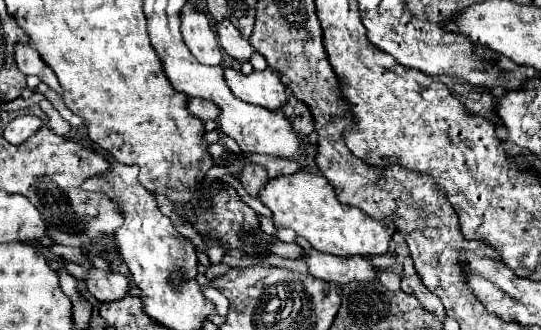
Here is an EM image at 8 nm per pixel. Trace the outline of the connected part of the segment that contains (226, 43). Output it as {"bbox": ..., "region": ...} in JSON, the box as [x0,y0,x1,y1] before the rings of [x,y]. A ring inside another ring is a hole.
{"bbox":[216,21,256,63],"region":[[[230,21],[218,23],[218,25],[216,25],[216,31],[218,31],[218,39],[220,39],[222,49],[224,49],[232,59],[236,59],[236,61],[240,61],[240,63],[246,63],[246,61],[250,61],[250,57],[256,53],[256,49],[250,45],[250,41],[246,41]]]}

